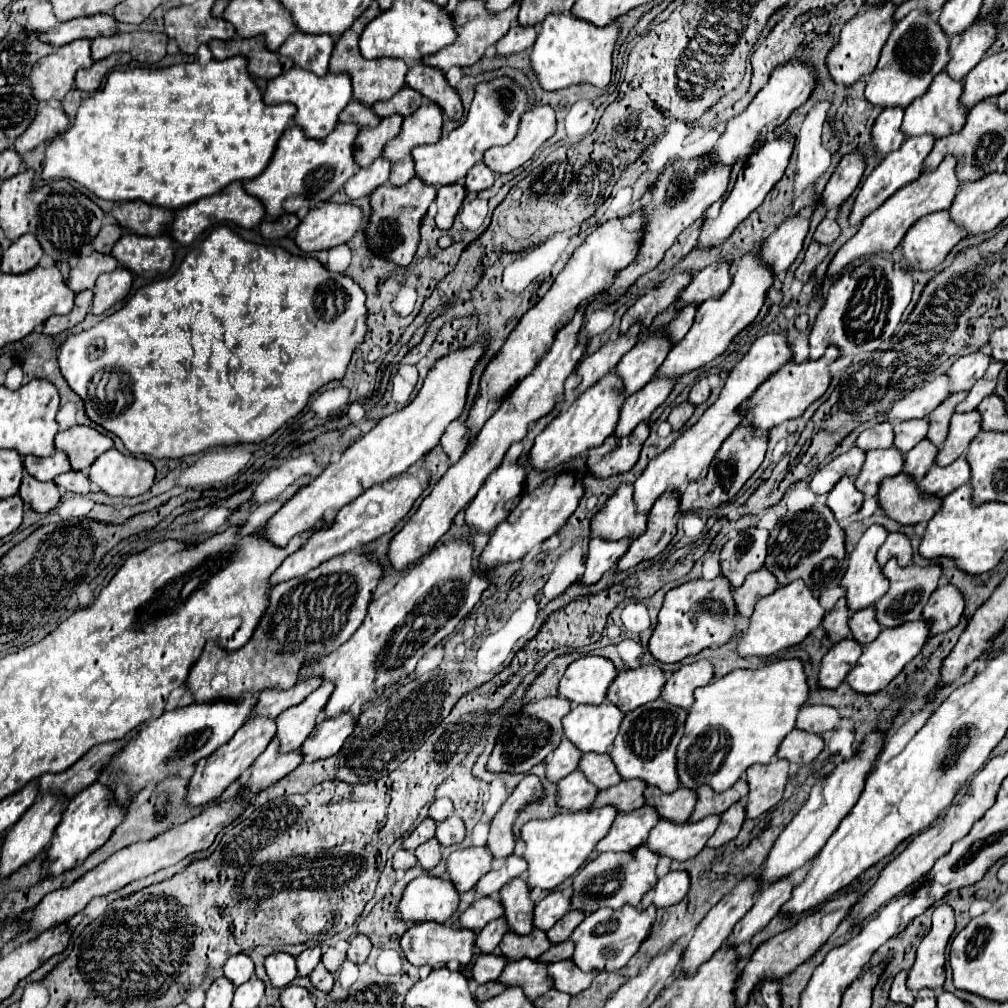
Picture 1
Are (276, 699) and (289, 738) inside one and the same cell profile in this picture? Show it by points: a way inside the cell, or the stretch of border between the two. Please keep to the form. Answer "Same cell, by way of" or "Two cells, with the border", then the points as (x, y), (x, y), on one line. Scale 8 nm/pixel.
Two cells, with the border (276, 719), (284, 710), (293, 708), (300, 704), (300, 702), (303, 702), (314, 690), (317, 690), (322, 685), (323, 681)

